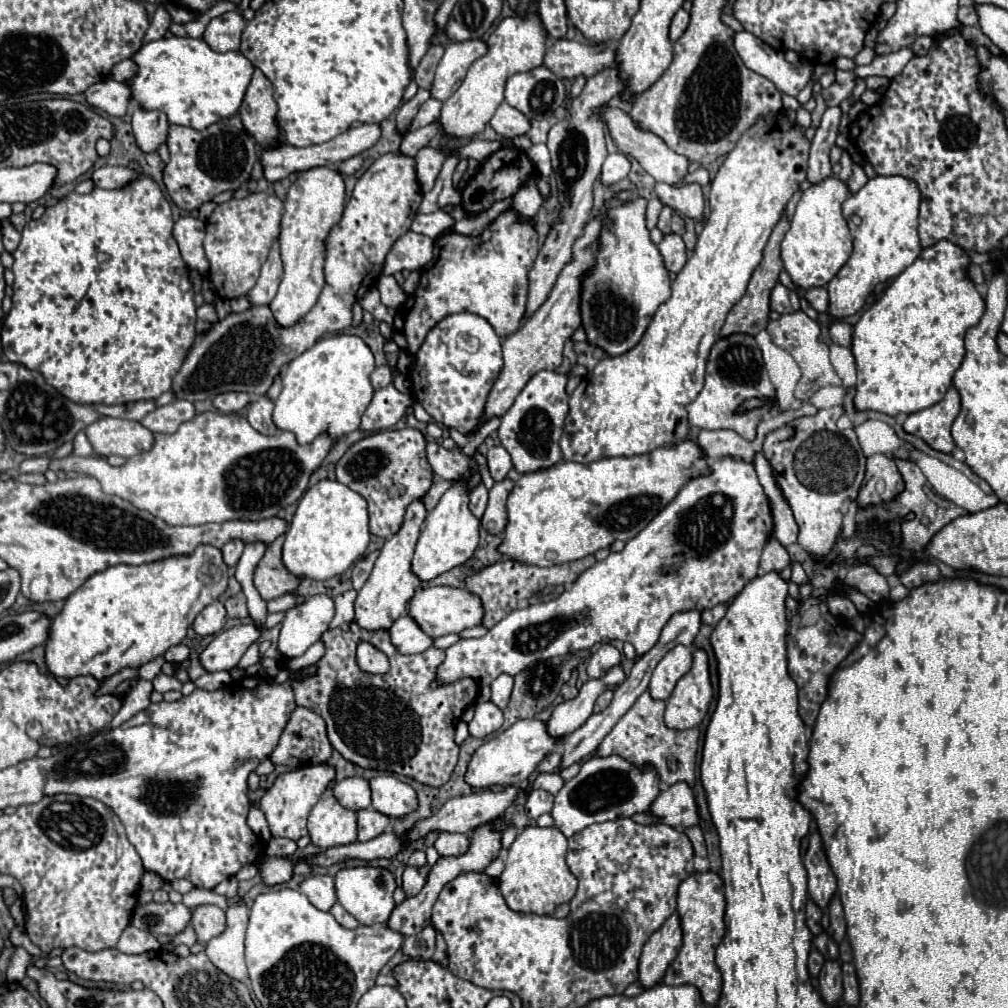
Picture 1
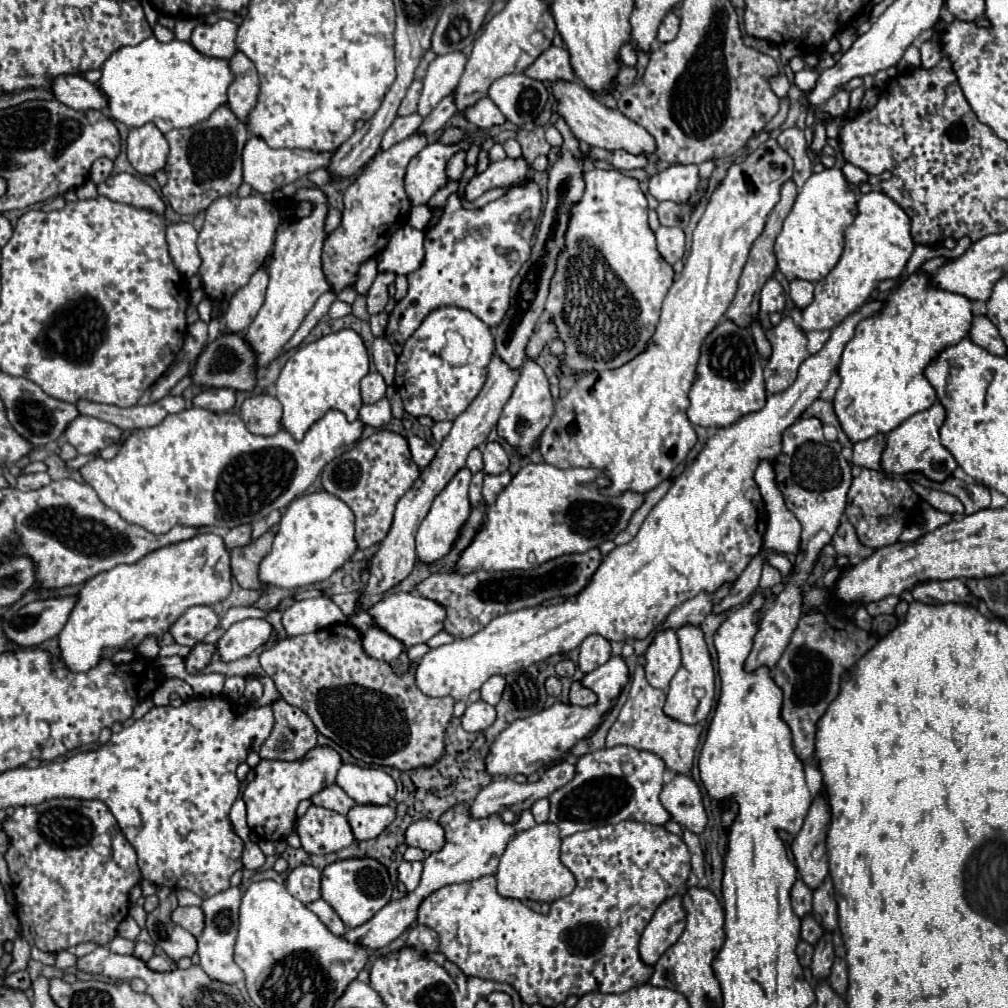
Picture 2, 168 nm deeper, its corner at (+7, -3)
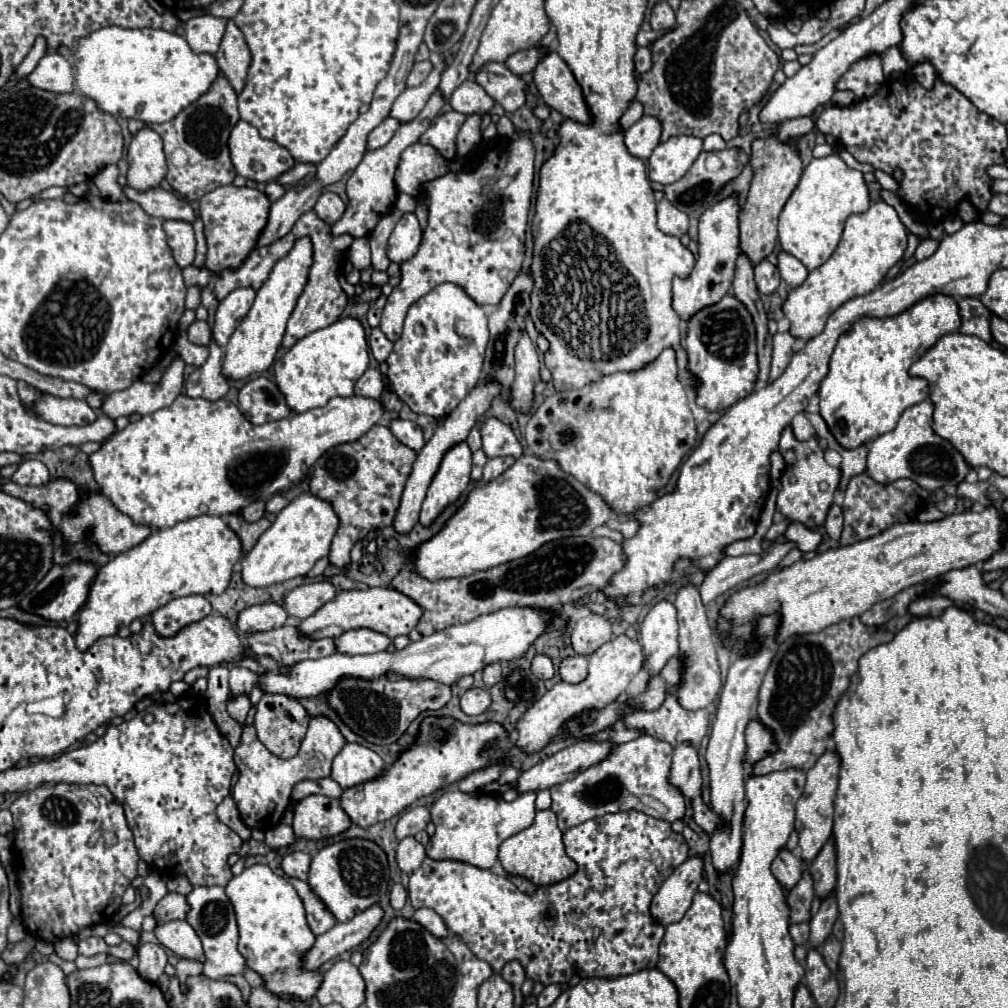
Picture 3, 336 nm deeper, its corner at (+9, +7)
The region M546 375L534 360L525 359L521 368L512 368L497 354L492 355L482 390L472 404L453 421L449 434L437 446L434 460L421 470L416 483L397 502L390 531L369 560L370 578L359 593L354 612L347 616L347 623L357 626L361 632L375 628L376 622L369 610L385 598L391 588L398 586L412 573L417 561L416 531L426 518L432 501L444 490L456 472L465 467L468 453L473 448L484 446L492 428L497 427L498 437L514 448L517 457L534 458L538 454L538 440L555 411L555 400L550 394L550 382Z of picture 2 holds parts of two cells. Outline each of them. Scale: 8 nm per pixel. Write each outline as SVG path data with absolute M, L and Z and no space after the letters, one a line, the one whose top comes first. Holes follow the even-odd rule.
M497 354L492 355L482 390L474 398L472 404L453 421L454 424L449 434L437 446L434 460L424 470L421 470L416 483L397 502L390 531L388 531L386 538L380 542L378 549L369 560L370 578L368 578L368 583L364 585L359 593L354 612L347 616L347 623L357 626L361 632L376 626L374 618L370 615L370 608L378 604L380 600L389 594L391 588L398 586L412 573L417 561L415 551L416 531L418 531L422 520L426 518L434 498L444 490L444 487L448 485L456 472L465 467L468 453L473 448L482 448L486 443L490 430L495 426L497 427L501 412L504 411L504 405L508 402L509 396L512 396L513 388L516 387L520 369L509 367L500 356Z
M525 359L517 377L516 387L513 388L512 396L504 405L497 423L498 437L514 448L517 457L529 458L538 454L538 440L542 432L552 420L555 411L555 400L550 391L550 382L542 367L534 360Z

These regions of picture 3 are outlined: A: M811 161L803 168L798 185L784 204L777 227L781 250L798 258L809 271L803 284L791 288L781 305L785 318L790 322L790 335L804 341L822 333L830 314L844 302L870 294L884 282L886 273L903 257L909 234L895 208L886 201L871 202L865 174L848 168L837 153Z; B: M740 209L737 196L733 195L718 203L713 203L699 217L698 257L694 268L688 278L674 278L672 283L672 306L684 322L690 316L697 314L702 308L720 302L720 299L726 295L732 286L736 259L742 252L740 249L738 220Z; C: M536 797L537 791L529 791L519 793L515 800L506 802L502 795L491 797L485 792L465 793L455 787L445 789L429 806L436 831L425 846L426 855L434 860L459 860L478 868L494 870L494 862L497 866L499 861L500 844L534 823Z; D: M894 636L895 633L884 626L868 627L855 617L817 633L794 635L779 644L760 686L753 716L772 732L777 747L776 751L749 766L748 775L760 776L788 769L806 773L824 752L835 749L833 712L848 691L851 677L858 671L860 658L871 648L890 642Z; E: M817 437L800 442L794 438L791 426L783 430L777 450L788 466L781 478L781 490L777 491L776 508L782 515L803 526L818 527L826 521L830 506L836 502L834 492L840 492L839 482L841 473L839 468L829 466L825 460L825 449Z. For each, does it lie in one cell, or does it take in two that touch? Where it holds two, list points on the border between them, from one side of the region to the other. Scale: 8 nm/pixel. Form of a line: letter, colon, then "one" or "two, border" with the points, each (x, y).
A: two, border (872, 202), (865, 211), (852, 213), (845, 220), (835, 250), (820, 265), (809, 271)
B: one
C: one
D: one
E: one

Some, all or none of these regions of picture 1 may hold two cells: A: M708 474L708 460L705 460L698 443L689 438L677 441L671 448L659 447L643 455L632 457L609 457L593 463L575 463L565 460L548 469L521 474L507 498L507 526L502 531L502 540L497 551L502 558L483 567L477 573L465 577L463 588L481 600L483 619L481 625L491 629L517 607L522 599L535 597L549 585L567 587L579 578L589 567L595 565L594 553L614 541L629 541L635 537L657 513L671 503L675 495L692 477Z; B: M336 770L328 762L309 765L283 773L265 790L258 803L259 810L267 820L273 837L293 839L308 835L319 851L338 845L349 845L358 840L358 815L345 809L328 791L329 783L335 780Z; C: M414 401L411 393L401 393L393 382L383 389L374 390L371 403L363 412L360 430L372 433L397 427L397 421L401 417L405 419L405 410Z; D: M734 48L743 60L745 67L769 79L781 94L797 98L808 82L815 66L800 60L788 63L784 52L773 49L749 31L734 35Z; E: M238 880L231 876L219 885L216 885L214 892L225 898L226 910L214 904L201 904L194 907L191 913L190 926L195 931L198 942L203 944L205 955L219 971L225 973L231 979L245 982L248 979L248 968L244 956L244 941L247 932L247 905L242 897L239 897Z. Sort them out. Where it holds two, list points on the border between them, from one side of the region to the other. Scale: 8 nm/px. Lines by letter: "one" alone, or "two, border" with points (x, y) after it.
A: two, border (592, 554), (587, 554), (576, 560), (547, 566), (527, 564), (502, 556)
B: two, border (327, 792), (312, 806), (308, 813), (306, 820), (308, 834)
C: one
D: one
E: two, border (225, 910), (225, 924), (222, 931), (211, 937), (203, 945)

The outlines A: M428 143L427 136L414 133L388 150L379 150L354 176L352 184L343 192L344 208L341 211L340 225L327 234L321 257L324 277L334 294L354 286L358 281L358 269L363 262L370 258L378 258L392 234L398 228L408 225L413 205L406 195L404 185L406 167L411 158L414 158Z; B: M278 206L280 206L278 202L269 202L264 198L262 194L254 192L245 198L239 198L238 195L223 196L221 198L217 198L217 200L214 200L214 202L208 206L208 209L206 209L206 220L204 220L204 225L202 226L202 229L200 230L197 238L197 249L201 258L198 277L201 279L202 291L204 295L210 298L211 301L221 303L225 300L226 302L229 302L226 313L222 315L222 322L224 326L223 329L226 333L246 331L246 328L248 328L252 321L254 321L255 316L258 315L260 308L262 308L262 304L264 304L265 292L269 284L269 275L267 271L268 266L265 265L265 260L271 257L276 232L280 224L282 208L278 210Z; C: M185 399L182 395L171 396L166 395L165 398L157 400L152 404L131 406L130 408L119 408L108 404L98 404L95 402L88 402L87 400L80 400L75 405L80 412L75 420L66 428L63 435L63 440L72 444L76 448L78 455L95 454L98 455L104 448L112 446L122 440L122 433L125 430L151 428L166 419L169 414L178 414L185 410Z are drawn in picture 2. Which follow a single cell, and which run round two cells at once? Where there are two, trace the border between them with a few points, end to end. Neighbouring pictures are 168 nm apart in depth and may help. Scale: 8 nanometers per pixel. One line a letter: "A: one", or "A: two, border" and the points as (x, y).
A: one
B: two, border (264, 265), (249, 278), (229, 301)
C: two, border (81, 415), (91, 415), (109, 423), (114, 423), (122, 431)

